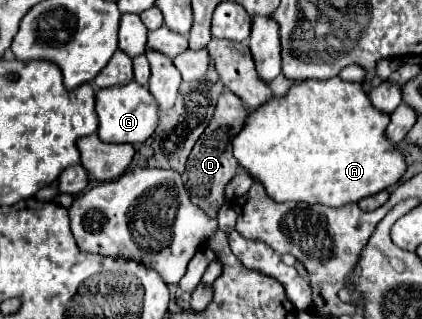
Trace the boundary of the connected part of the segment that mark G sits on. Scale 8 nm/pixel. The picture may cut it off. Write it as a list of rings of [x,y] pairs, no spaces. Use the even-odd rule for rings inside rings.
[[[131,81],[127,85],[97,89],[95,99],[97,99],[97,115],[99,115],[97,135],[101,141],[135,145],[147,141],[155,133],[159,121],[159,107],[147,87],[141,87],[135,81]]]

